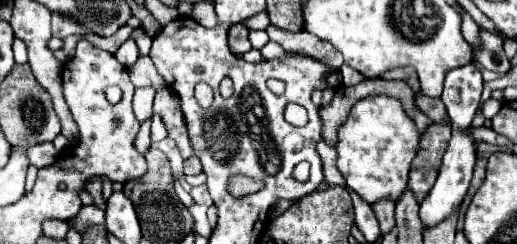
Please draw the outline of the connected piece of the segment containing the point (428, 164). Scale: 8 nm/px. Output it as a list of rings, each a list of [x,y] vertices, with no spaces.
[[[445,121],[441,125],[431,123],[431,127],[421,135],[421,143],[419,143],[419,151],[411,163],[411,171],[409,171],[409,185],[413,185],[413,193],[417,193],[417,201],[421,203],[421,197],[425,197],[425,193],[429,193],[429,189],[433,187],[433,181],[437,179],[439,167],[441,167],[441,159],[443,153],[447,149],[447,143],[451,139],[451,127],[445,125]]]

